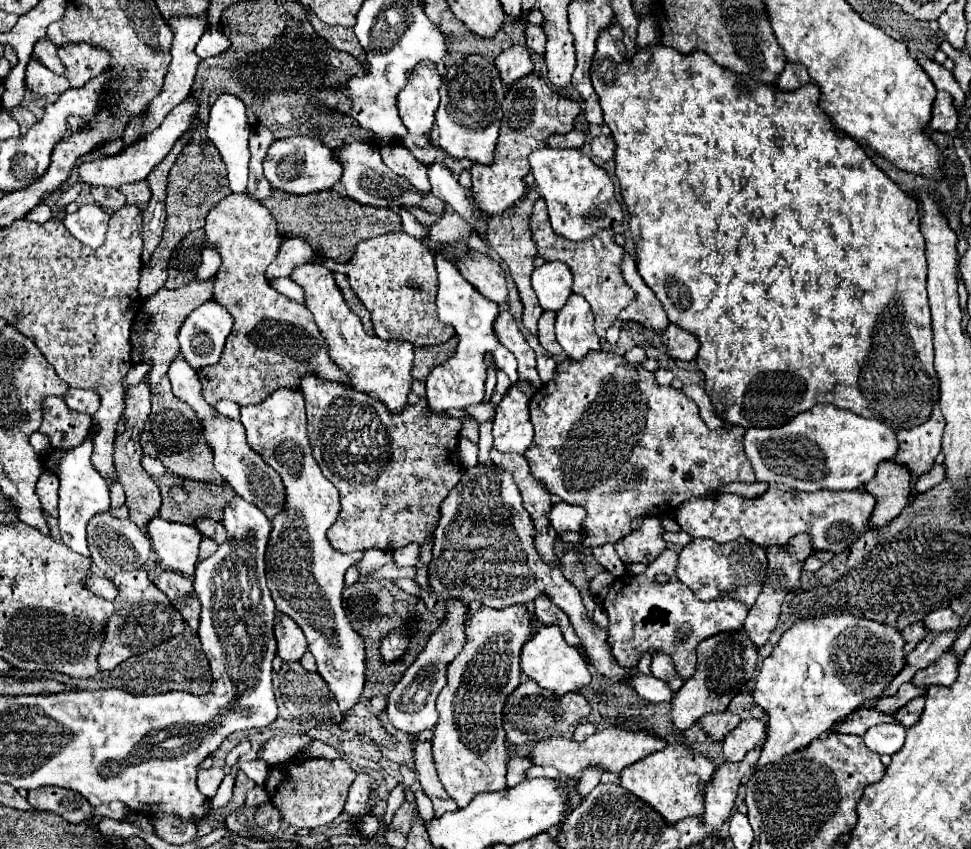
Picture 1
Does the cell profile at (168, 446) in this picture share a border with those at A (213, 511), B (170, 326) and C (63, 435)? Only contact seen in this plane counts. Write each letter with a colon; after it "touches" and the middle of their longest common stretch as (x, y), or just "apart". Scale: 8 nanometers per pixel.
A: touches (193, 479)
B: touches (159, 381)
C: apart

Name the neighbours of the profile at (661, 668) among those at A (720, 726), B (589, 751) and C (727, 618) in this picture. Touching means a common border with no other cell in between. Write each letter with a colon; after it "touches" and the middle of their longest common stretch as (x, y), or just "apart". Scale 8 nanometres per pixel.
A: apart
B: apart
C: touches (671, 663)

